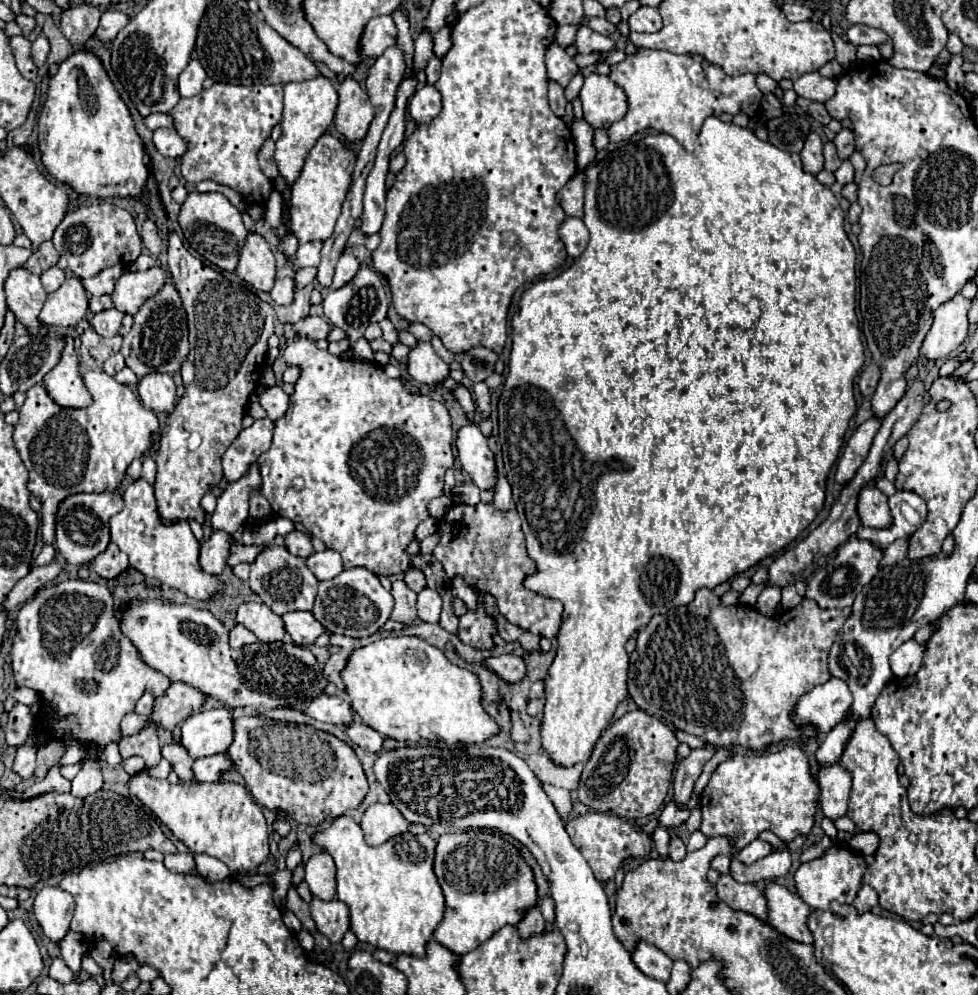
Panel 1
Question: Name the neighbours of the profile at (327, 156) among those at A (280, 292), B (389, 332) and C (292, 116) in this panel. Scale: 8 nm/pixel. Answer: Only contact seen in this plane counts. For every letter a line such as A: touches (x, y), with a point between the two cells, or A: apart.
A: apart
B: apart
C: touches (305, 159)

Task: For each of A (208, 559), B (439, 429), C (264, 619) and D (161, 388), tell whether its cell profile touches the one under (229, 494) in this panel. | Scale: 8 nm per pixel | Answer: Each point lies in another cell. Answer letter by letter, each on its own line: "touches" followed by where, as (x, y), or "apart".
A: touches (223, 531)
B: touches (260, 475)
C: apart
D: apart

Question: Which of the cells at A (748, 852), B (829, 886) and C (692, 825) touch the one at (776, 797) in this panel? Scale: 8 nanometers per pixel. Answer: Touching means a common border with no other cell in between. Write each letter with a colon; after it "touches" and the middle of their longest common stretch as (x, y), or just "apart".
A: touches (746, 845)
B: apart
C: touches (702, 816)

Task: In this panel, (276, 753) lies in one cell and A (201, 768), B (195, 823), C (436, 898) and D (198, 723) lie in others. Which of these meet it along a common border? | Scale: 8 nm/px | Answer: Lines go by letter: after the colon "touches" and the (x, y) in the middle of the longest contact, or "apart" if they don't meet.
A: touches (229, 758)
B: touches (252, 796)
C: touches (337, 817)
D: touches (233, 736)

